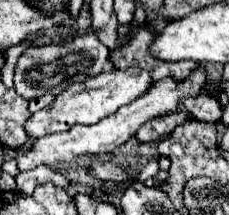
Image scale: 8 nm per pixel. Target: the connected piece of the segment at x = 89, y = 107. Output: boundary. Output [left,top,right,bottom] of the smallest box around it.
[25,68,153,138]

